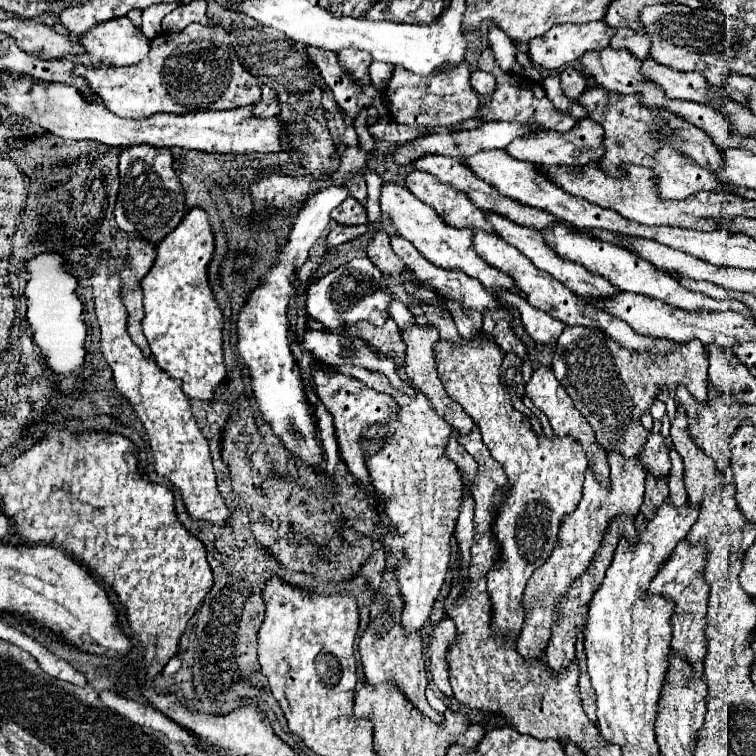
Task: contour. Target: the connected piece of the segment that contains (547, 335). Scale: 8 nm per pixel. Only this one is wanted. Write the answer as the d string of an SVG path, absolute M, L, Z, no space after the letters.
M498 291L494 295L498 301L514 307L520 311L520 319L524 325L524 331L530 335L532 341L542 345L556 345L558 337L562 335L566 323L556 321L554 317L548 317L548 313L542 313L542 309L536 309L524 301L524 297L512 293L512 291Z

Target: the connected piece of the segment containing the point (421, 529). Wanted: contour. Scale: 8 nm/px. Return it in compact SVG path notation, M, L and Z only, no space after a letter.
M342 365L342 367L338 367L338 371L360 379L362 383L366 383L368 387L372 387L376 391L390 393L396 399L396 403L400 405L400 419L398 421L388 423L384 427L372 427L366 431L366 437L384 439L382 449L368 459L368 469L370 469L374 491L378 493L378 499L384 505L384 513L390 519L390 527L396 531L396 533L384 533L382 541L384 541L384 551L388 555L386 567L390 569L390 573L396 575L396 581L400 587L402 629L406 633L422 631L424 623L432 615L434 601L436 601L440 587L444 583L444 577L448 573L450 551L452 551L452 545L450 545L452 543L452 529L456 523L456 509L460 507L460 473L456 473L456 465L452 465L452 461L448 461L442 455L444 441L448 441L450 429L448 429L446 421L440 421L440 417L436 417L436 413L432 413L432 405L428 405L428 399L422 393L416 391L416 397L408 397L402 391L390 387L390 383L384 375L372 373L372 371L360 369L360 367Z

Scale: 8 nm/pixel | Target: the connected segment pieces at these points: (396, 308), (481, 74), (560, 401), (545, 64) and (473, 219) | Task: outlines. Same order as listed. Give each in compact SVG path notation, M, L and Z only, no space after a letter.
M396 299L396 301L390 305L388 313L390 313L390 317L396 321L396 325L398 325L400 331L406 331L410 325L414 325L412 313L406 309L406 305L404 305L400 299Z
M480 69L470 75L470 85L478 95L490 95L496 89L494 77L490 73L486 73L486 71L480 71Z
M548 367L536 369L536 371L532 373L532 377L530 377L530 381L526 383L526 395L528 395L528 397L532 399L532 403L548 417L548 421L550 421L556 437L574 437L574 439L582 445L582 449L584 449L584 453L586 453L586 457L588 457L588 467L592 469L596 481L598 481L600 485L608 487L608 477L610 477L610 473L608 473L606 453L600 449L600 445L596 445L596 437L594 437L594 433L592 433L592 427L590 427L588 421L578 413L578 409L572 405L572 399L568 397L568 393L566 393L566 389L560 385L560 381L556 381L552 369L548 369Z
M604 21L584 25L556 25L546 35L528 43L528 59L540 69L560 69L586 51L608 47L608 27Z
M410 171L406 175L406 187L410 189L410 193L414 193L422 203L430 205L438 217L442 217L448 225L452 227L478 227L478 229L484 229L488 233L492 233L492 229L488 229L484 217L480 217L480 209L476 205L472 205L472 201L466 197L466 193L460 193L458 189L452 189L448 185L442 185L440 181L436 181L432 175L424 173L424 171Z

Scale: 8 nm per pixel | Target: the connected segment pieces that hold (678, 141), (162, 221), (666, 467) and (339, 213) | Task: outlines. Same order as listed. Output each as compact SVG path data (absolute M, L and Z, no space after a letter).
M602 87L587 88L578 103L588 111L588 117L604 129L604 155L596 161L598 167L610 177L624 177L624 165L640 165L654 171L656 191L662 199L686 199L698 191L734 193L722 185L720 167L722 151L714 145L712 137L696 125L684 121L664 107L646 107L640 93L612 93Z
M134 145L120 151L120 191L116 201L116 223L122 231L136 233L138 237L158 245L182 221L184 189L172 167L172 153L160 153L148 145Z
M652 433L652 437L648 439L646 445L646 453L644 457L640 457L640 461L644 461L644 469L656 477L664 477L670 471L670 457L668 457L668 449L664 445L664 437L658 433Z
M346 197L334 211L332 211L332 221L338 225L362 225L366 223L366 207L356 201L354 197Z

